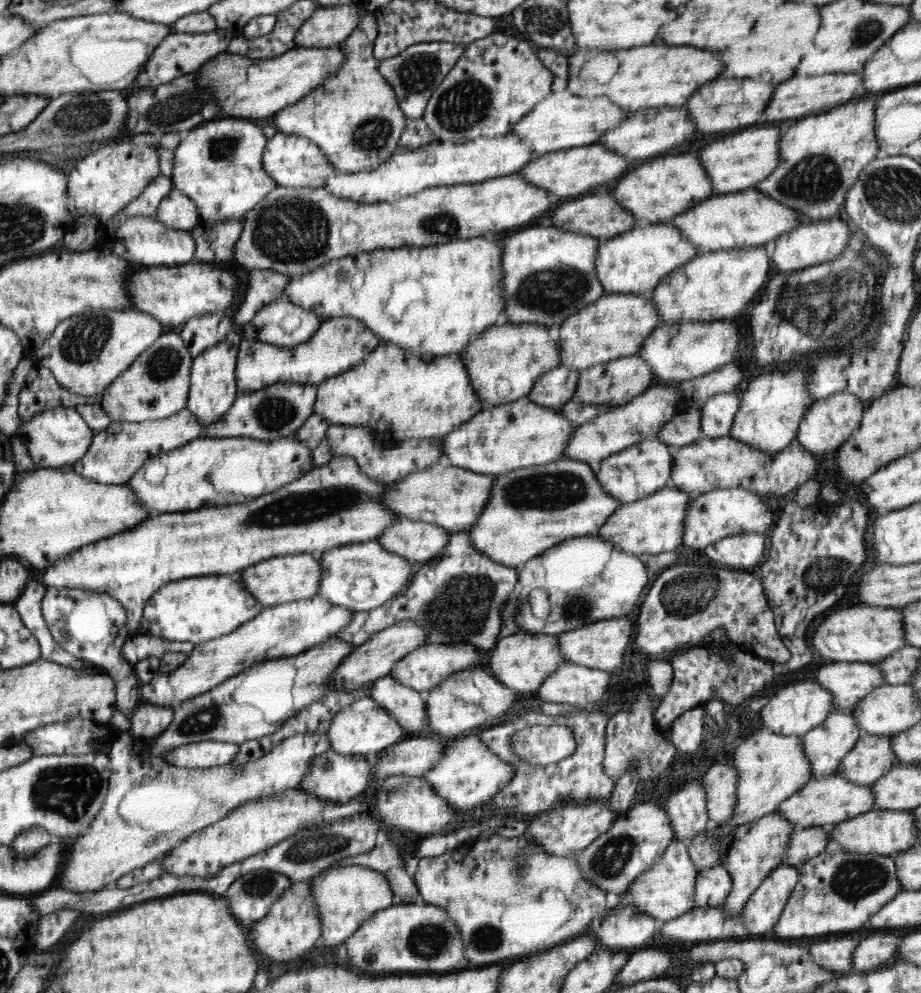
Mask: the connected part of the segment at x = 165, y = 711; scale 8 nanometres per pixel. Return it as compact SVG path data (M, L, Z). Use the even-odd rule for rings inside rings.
M140 703L131 716L132 741L158 736L172 722L173 711L168 707Z

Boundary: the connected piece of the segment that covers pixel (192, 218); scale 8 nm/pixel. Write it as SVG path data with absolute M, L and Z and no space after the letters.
M174 186L162 197L154 216L162 224L179 231L190 231L201 220L197 204Z

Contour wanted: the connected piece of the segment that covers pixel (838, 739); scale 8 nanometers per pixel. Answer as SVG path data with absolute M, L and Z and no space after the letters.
M833 710L822 724L802 735L813 778L838 775L842 757L854 748L862 734L854 715Z

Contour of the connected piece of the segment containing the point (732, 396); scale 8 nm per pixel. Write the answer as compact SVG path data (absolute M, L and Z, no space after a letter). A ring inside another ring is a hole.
M735 392L709 397L700 410L700 430L703 438L725 437L731 434L734 415L738 412L740 398Z

